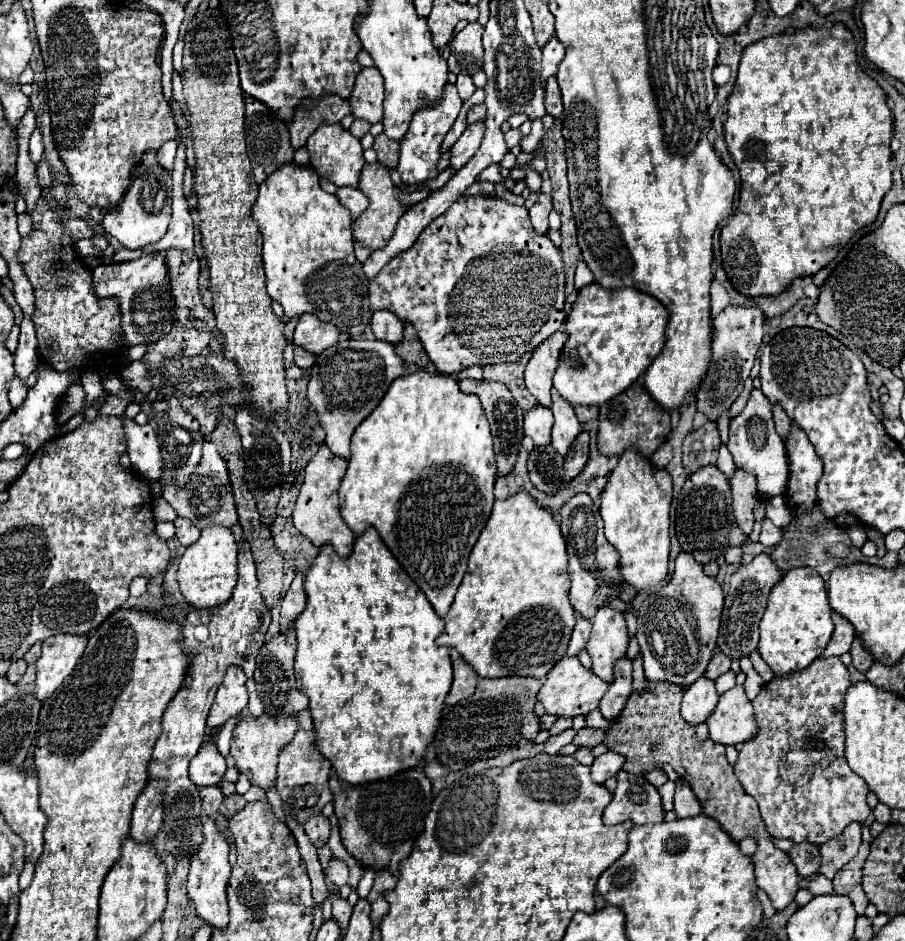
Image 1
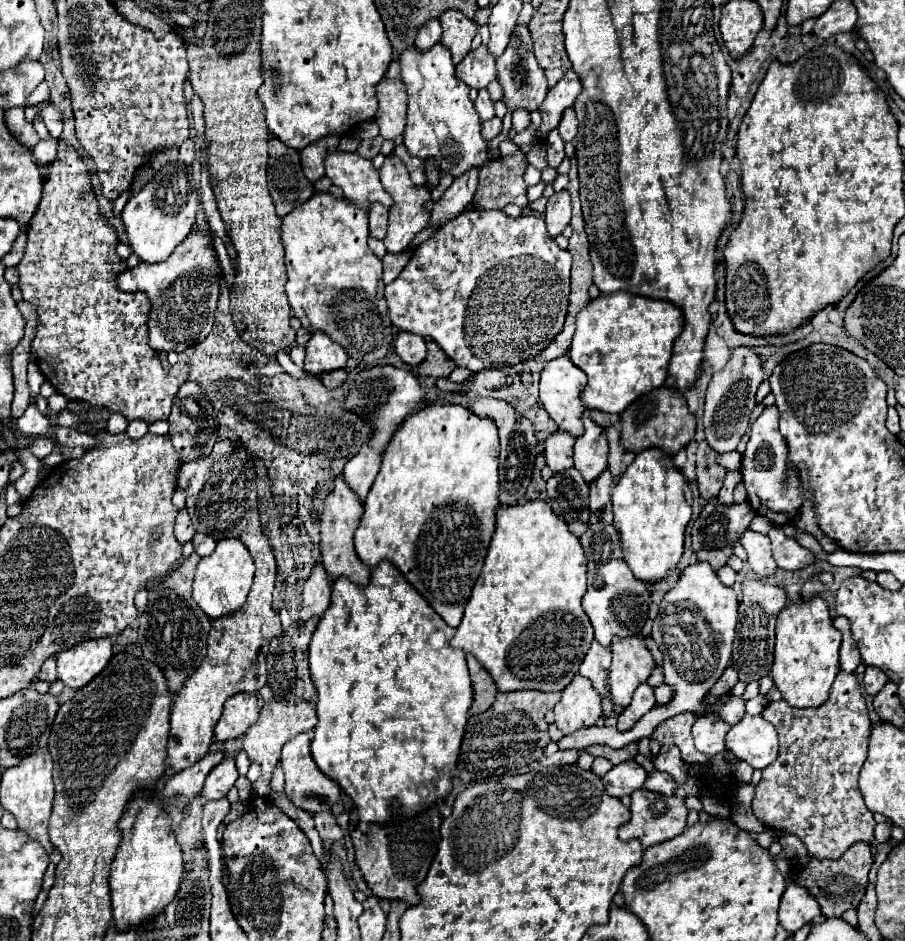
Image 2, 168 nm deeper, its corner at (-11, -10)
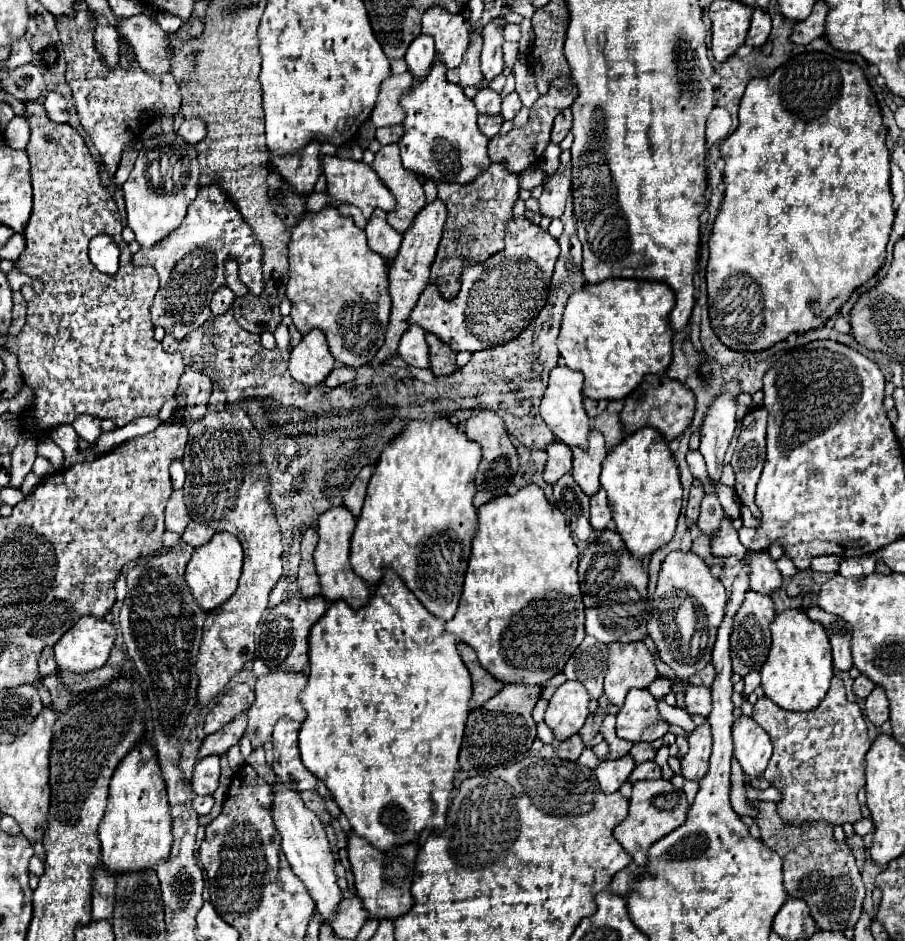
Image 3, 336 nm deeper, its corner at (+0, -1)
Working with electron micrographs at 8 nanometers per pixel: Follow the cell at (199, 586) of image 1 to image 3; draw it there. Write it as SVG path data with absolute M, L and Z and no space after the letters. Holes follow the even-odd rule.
M215 533L209 543L195 549L191 561L187 563L185 581L187 581L193 597L197 599L197 603L203 609L211 611L211 609L219 607L221 603L225 603L237 591L241 565L243 565L243 549L241 549L241 543L237 541L237 537L233 537L231 533Z

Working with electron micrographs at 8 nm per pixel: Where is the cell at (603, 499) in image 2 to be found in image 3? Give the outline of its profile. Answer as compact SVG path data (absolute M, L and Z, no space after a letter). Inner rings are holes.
M599 489L599 493L591 497L591 525L597 531L611 527L611 509L607 505L605 489Z

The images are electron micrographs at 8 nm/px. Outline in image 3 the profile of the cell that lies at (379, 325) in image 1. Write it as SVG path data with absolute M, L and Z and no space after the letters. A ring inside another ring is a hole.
M411 325L409 331L401 337L399 355L405 359L407 365L427 369L429 367L429 345L425 341L425 331L417 325Z

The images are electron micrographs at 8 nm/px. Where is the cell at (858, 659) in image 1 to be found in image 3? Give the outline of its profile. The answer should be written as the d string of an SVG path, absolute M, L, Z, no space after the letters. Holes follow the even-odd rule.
M859 675L859 677L855 679L855 683L853 683L853 693L855 693L859 699L867 699L867 695L869 695L873 689L875 689L873 681L871 681L869 677L863 677L863 675Z

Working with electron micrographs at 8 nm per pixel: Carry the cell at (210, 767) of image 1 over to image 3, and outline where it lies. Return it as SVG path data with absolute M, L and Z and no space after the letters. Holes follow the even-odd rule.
M209 755L209 757L197 761L197 765L193 769L191 785L197 795L215 793L215 789L219 785L219 757L217 755Z

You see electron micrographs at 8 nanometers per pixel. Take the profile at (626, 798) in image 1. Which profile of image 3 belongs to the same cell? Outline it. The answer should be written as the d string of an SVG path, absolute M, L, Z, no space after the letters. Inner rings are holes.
M657 779L657 781L637 781L633 785L633 797L631 797L631 807L629 815L621 825L615 827L615 839L629 851L633 857L635 865L645 867L649 863L647 851L649 847L659 841L661 837L669 835L673 829L681 827L687 819L689 803L685 799L685 793L677 787L673 787L671 781Z

